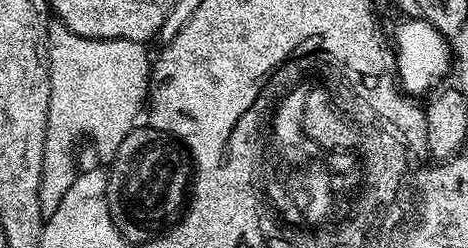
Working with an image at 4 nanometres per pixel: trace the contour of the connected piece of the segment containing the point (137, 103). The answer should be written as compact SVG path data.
M52 20L48 23L48 71L50 72L50 108L48 109L48 119L46 120L46 144L42 152L42 184L38 184L38 204L42 204L42 212L45 216L53 214L58 209L66 192L70 188L70 184L74 184L78 173L77 150L79 138L88 138L87 140L101 159L112 158L120 150L120 145L128 138L128 133L136 126L136 117L141 117L142 111L145 109L148 100L148 80L152 76L153 59L148 58L149 47L143 42L135 42L134 40L102 40L101 38L87 38L86 36L78 36L74 32L70 32L59 20Z

